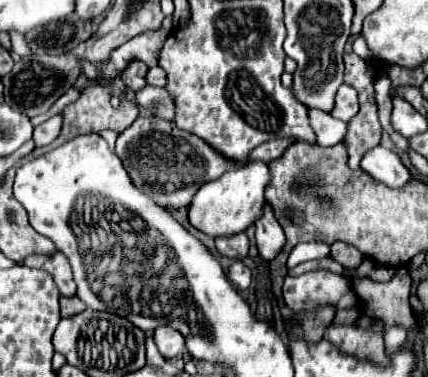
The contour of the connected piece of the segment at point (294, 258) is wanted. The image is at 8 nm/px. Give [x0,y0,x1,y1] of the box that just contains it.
[288,242,330,271]

